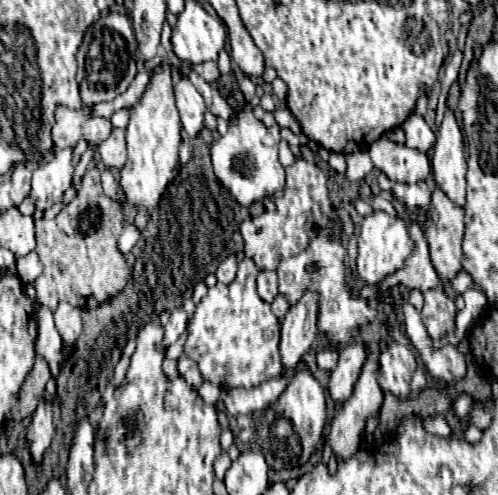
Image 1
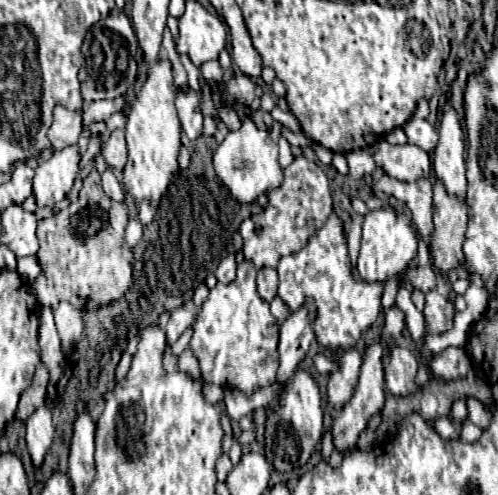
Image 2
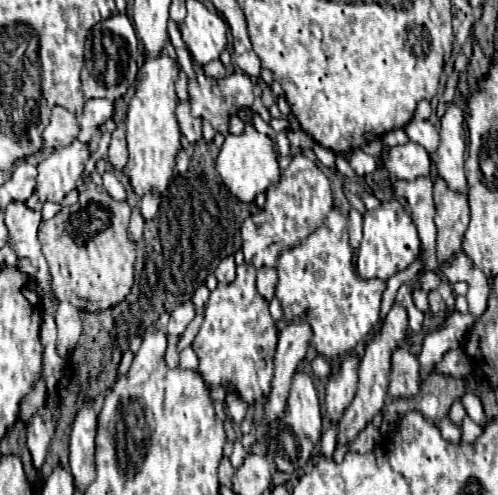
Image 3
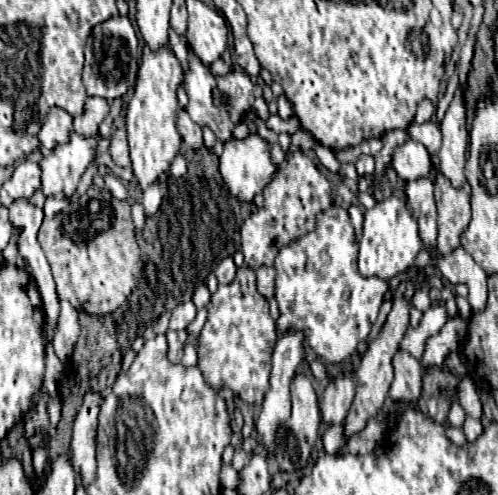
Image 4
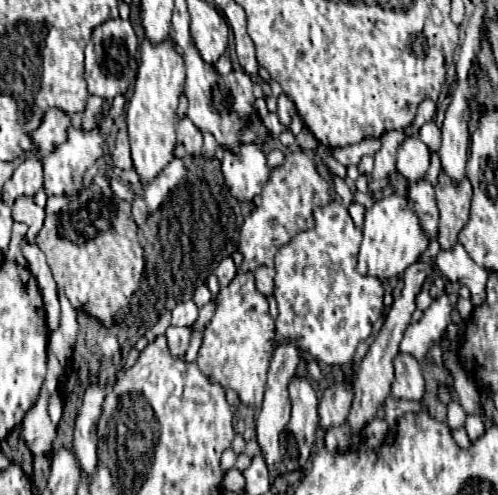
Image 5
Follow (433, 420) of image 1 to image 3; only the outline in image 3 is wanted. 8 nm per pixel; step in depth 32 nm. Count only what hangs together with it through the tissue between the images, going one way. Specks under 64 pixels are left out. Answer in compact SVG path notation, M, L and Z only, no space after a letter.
M442 418L438 422L438 428L440 428L440 434L450 440L450 442L460 442L460 428L456 428L448 418Z

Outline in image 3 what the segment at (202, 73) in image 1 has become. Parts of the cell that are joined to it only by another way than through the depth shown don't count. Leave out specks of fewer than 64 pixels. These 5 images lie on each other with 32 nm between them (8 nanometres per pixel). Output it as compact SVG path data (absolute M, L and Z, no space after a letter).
M220 60L208 62L208 64L206 64L206 66L202 66L202 68L204 68L204 74L206 74L206 76L216 78L216 80L220 80L220 78L224 78L224 76L226 76L226 70L224 70L224 66L222 66L222 62L220 62Z

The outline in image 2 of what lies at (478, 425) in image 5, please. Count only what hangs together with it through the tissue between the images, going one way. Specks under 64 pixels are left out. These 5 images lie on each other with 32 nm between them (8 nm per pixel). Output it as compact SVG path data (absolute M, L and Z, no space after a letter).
M468 418L464 420L464 426L462 426L462 432L460 432L460 440L464 440L464 442L476 442L478 438L480 438L480 434L482 434L482 430L478 428L478 426L474 426Z

